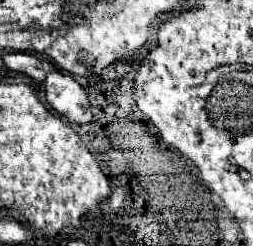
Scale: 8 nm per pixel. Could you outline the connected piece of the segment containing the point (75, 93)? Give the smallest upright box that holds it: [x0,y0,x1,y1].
[44,70,92,124]

